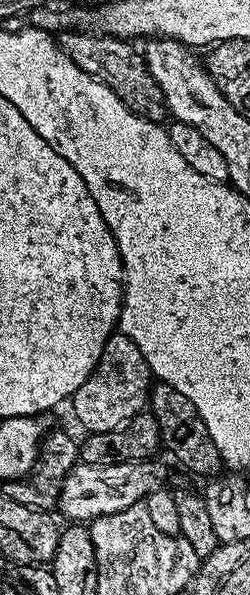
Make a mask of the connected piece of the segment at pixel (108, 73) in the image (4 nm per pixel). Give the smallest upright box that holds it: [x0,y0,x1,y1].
[61,31,169,123]

